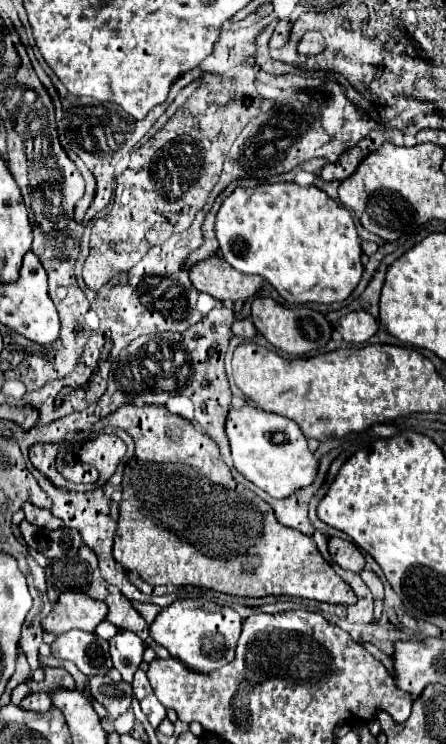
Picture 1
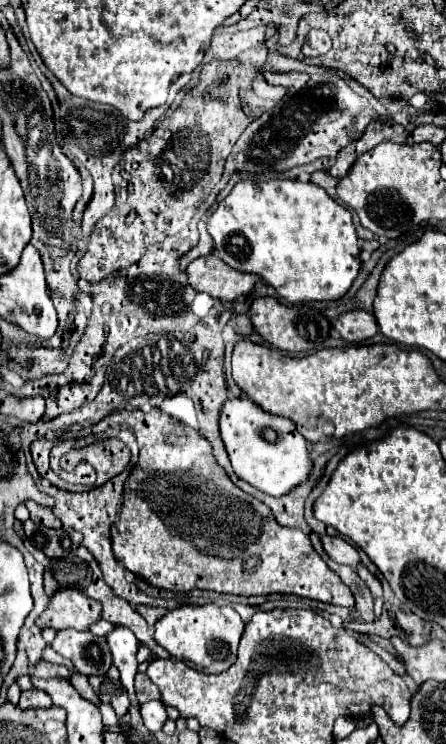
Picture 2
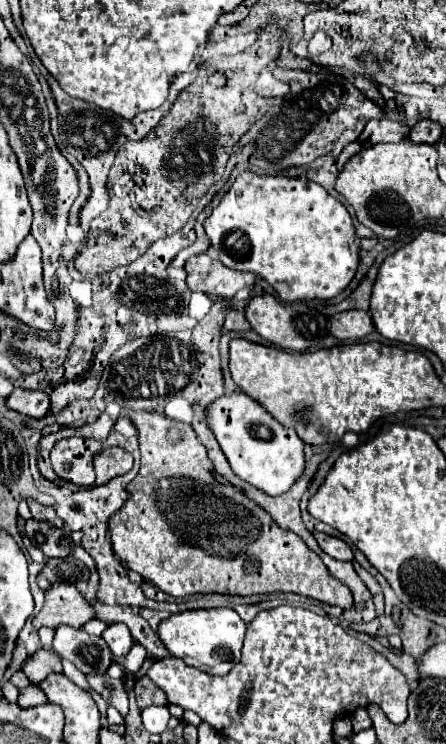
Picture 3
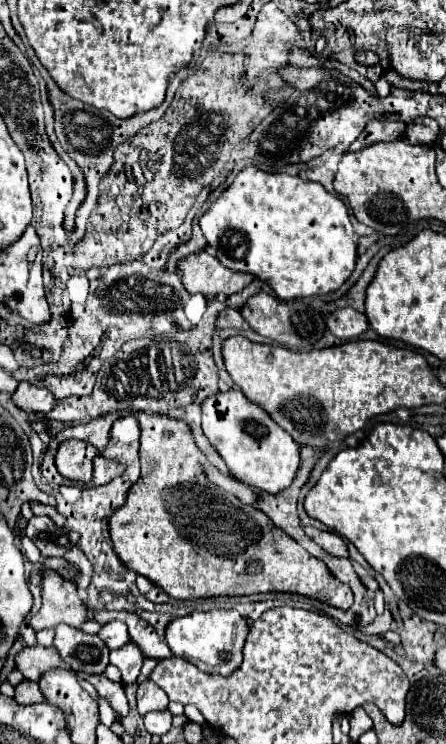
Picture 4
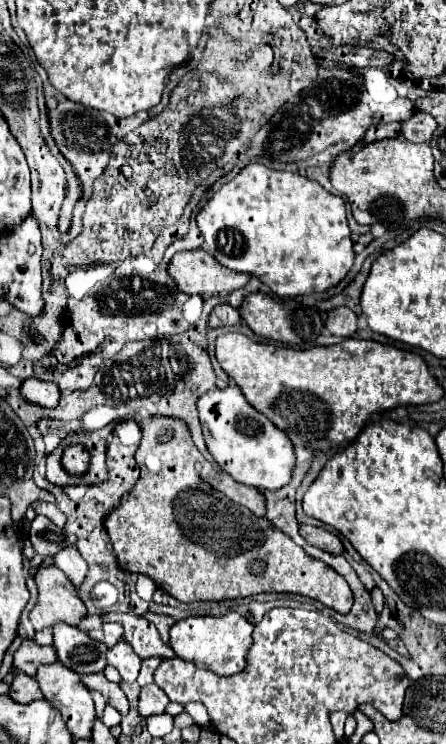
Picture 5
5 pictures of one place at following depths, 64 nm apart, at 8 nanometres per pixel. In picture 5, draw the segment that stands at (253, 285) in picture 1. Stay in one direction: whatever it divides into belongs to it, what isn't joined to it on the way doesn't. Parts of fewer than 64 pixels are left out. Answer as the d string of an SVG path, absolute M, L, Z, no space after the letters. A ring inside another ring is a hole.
M204 250L176 254L168 272L176 278L176 284L184 294L200 294L202 298L210 298L220 292L234 292L244 288L250 280L250 274L240 274L220 266L220 262Z

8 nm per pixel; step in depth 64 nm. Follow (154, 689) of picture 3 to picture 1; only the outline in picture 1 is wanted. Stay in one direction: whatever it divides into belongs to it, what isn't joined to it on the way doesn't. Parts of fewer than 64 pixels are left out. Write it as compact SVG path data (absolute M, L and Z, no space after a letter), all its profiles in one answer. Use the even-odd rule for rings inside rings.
M142 670L136 672L134 682L132 682L132 688L134 688L134 696L136 698L144 698L144 694L150 694L152 692L152 686L150 686L150 682L148 682L148 678L146 678L146 674Z

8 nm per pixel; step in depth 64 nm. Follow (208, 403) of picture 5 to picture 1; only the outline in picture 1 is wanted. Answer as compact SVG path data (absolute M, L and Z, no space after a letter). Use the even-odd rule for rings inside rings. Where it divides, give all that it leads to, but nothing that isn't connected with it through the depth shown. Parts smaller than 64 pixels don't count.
M244 404L228 412L226 434L232 448L236 470L258 488L266 490L274 498L288 498L290 494L310 486L318 472L318 460L308 448L300 426L284 416L264 412L256 406Z

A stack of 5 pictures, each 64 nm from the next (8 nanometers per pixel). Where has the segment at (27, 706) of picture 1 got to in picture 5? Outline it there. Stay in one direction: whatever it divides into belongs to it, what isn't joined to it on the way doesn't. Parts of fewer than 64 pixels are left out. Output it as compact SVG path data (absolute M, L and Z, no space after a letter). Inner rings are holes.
M16 674L12 686L10 686L10 698L18 704L28 704L32 700L40 700L44 698L40 694L38 682L34 678L28 678L26 674Z

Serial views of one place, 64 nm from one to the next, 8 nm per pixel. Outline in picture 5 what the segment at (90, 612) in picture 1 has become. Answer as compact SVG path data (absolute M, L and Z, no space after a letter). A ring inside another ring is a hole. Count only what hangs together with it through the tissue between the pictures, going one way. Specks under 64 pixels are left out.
M38 568L36 584L38 604L30 612L30 622L34 630L54 626L56 622L66 622L70 626L80 624L80 620L86 616L86 606L80 600L74 584L60 568Z

